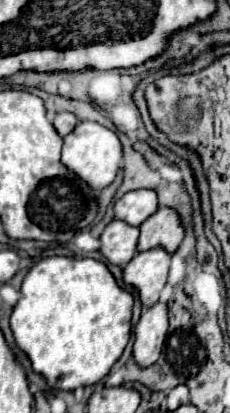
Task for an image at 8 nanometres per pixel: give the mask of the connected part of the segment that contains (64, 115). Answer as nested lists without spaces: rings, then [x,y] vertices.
[[[59,112],[53,116],[53,128],[57,130],[59,136],[67,136],[75,126],[77,126],[77,118],[71,112]]]

